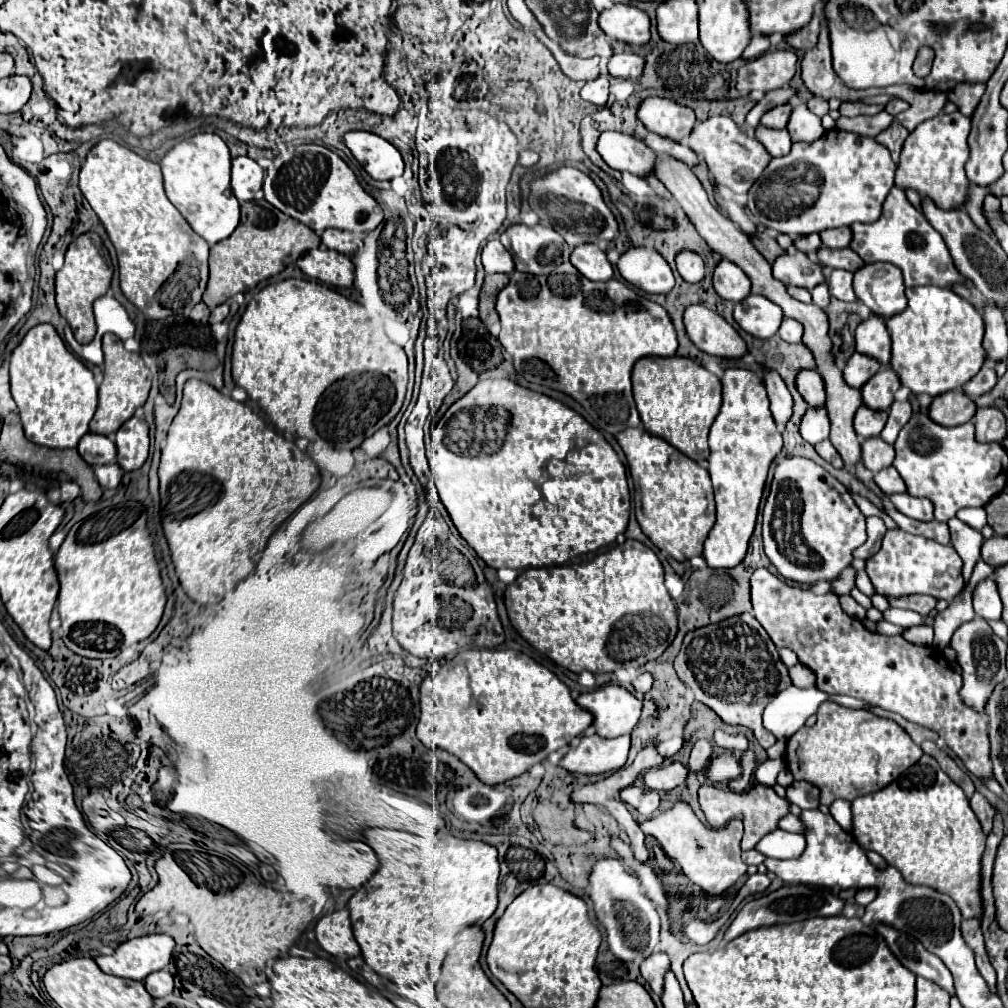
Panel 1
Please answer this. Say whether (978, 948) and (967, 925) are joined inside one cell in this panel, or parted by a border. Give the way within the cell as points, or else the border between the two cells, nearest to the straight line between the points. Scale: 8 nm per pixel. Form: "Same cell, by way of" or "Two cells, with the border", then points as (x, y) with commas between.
Same cell, by way of (972, 941)

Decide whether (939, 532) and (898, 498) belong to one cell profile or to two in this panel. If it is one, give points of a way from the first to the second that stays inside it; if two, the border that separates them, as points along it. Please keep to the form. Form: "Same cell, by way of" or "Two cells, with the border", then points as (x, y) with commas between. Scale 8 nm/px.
Two cells, with the border (889, 504), (895, 506), (897, 511), (904, 513), (911, 519), (924, 522), (934, 520)

